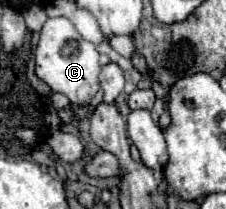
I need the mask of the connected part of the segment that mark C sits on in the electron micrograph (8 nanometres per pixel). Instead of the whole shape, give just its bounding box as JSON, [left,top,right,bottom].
[36,17,100,103]

